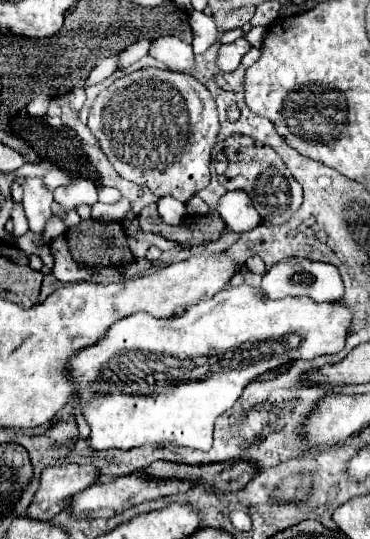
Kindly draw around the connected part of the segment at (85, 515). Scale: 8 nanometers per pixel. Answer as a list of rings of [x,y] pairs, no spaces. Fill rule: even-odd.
[[[144,471],[122,475],[122,477],[116,477],[112,481],[94,483],[92,487],[88,487],[88,489],[80,491],[78,495],[74,495],[68,509],[72,509],[76,519],[92,519],[92,517],[104,517],[106,519],[106,517],[112,517],[116,513],[126,511],[128,507],[140,505],[144,501],[158,499],[158,497],[164,497],[164,495],[184,493],[184,491],[188,491],[192,487],[188,481],[154,481],[154,477],[142,477],[142,473]]]

